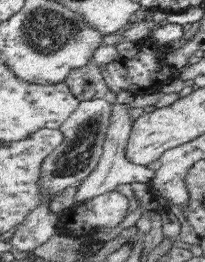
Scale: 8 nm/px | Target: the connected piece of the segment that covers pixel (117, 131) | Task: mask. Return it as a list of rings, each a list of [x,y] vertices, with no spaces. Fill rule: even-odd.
[[[161,92],[150,93],[147,95],[137,95],[134,101],[130,104],[113,104],[111,123],[107,128],[107,133],[105,136],[105,141],[103,144],[101,157],[95,166],[95,169],[87,176],[81,179],[78,186],[76,187],[76,192],[73,197],[73,206],[85,203],[94,197],[103,195],[104,193],[113,191],[117,189],[118,185],[135,183],[146,183],[154,177],[155,172],[147,166],[138,166],[131,163],[126,158],[126,147],[128,144],[129,136],[132,132],[132,122],[129,120],[129,110],[131,108],[146,108],[155,105],[162,97]]]

